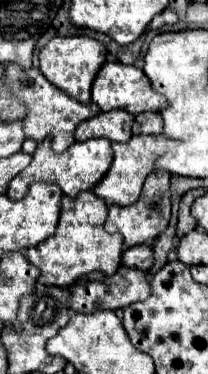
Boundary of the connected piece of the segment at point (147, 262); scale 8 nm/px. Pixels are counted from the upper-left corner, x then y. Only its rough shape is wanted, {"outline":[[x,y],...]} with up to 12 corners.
{"outline":[[146,244],[122,254],[122,264],[148,272],[154,250]]}

